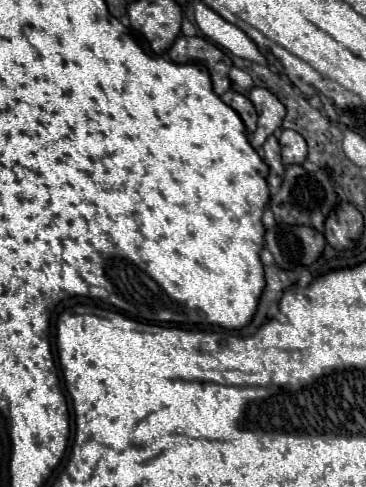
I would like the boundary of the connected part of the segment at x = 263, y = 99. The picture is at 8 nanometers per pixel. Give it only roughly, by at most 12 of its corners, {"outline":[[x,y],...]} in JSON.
{"outline":[[252,88],[248,98],[258,112],[252,146],[280,128],[286,108],[266,88]]}

